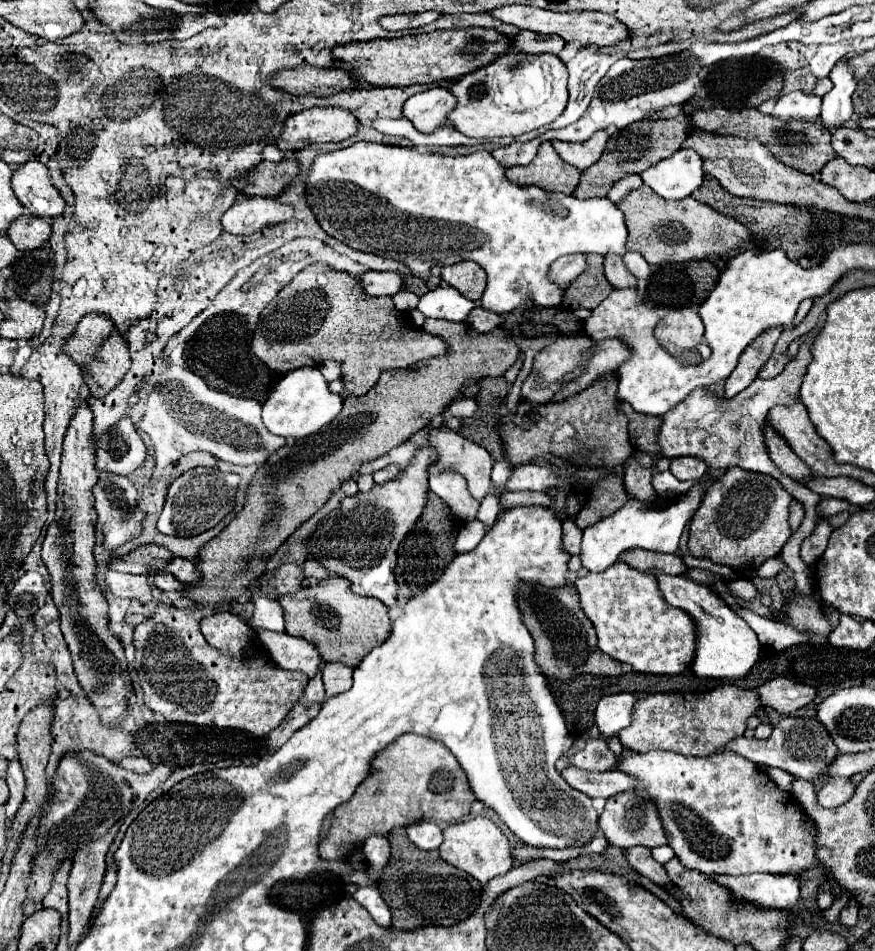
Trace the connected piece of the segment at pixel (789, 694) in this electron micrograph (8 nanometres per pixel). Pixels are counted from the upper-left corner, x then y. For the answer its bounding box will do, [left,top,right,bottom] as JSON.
[759,676,817,716]

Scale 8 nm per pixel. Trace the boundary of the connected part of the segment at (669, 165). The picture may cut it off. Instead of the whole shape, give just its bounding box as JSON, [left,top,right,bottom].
[640,150,703,200]

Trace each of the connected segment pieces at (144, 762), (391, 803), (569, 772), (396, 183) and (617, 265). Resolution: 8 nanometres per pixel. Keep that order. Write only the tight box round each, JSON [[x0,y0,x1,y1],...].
[[121,756,153,774],[319,734,473,860],[561,766,635,798],[307,142,629,312],[605,254,637,288]]

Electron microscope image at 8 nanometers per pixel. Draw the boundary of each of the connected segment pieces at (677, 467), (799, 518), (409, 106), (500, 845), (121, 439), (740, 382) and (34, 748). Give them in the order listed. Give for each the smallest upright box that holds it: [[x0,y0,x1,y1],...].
[[671,458,707,480],[791,498,803,532],[403,86,457,132],[439,816,513,884],[97,418,147,476],[725,328,783,398],[13,700,55,842]]

